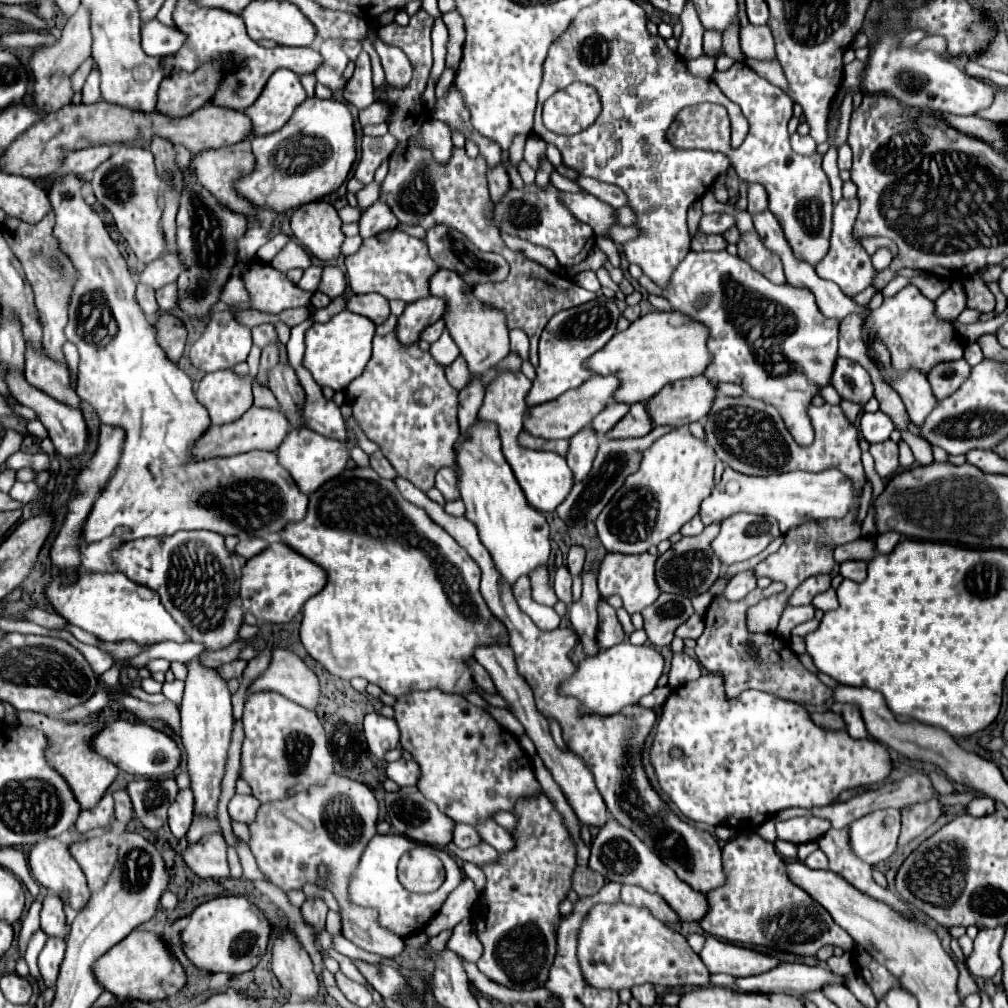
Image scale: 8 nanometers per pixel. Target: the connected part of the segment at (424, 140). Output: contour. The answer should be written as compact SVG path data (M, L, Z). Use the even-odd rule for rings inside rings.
M432 118L422 126L422 132L416 140L420 144L424 144L428 150L432 150L434 158L444 164L444 162L450 160L450 154L452 154L450 134L452 134L452 130L446 122L440 122L440 120Z

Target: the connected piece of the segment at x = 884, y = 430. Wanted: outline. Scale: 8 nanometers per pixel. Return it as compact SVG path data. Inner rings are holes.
M880 410L874 414L864 412L860 418L860 432L870 444L878 444L882 440L888 440L892 430L894 430L894 422L890 420L890 416L886 416Z

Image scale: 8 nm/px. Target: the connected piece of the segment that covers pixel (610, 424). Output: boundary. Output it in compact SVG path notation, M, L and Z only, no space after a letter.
M612 402L608 404L594 420L592 420L592 428L596 430L596 434L600 438L606 438L606 432L610 428L614 428L614 424L630 410L630 404L618 404L618 402Z

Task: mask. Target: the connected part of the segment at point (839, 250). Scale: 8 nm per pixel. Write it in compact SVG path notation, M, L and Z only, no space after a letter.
M842 198L836 206L834 206L834 228L832 228L832 240L830 240L830 250L828 254L816 264L816 272L820 278L824 280L832 280L834 284L840 286L840 290L846 296L856 296L860 294L864 288L868 288L872 284L872 278L876 274L876 270L872 268L870 256L866 254L866 250L862 248L860 242L854 240L852 228L856 222L856 214L858 214L858 198L846 200Z

